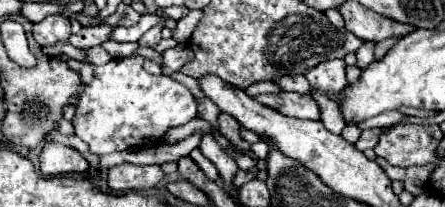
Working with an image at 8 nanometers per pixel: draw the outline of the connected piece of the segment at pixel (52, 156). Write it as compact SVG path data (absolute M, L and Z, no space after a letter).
M50 142L44 146L40 154L40 170L46 176L58 176L58 174L72 174L72 172L88 172L90 164L86 158L64 144Z

